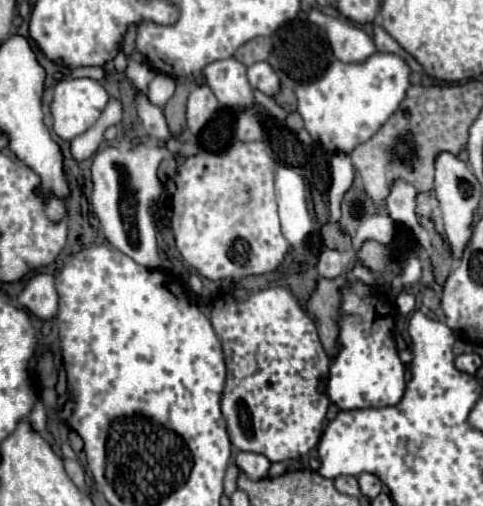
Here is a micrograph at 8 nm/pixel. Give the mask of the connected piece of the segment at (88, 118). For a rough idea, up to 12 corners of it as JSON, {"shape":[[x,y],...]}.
{"shape":[[67,78],[51,100],[53,132],[73,140],[101,116],[109,94]]}

